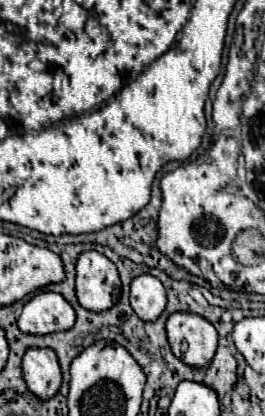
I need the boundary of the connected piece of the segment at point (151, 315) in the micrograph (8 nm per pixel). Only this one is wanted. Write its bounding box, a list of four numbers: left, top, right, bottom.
[131,275,165,321]

